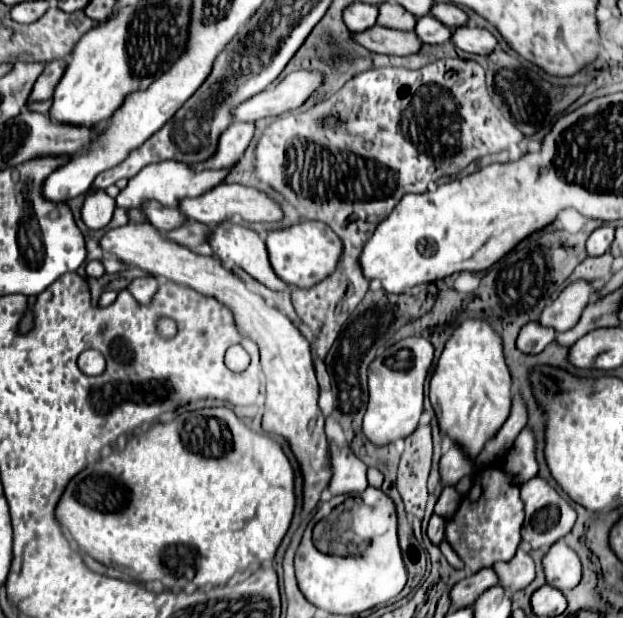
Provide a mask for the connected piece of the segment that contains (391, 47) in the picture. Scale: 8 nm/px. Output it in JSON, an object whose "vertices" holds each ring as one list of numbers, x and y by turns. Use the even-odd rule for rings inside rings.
{"vertices":[[374,25,362,33,350,33,350,37,354,37,358,45,370,49,372,53,382,55,412,55,422,45,414,31,396,31,380,25]]}

